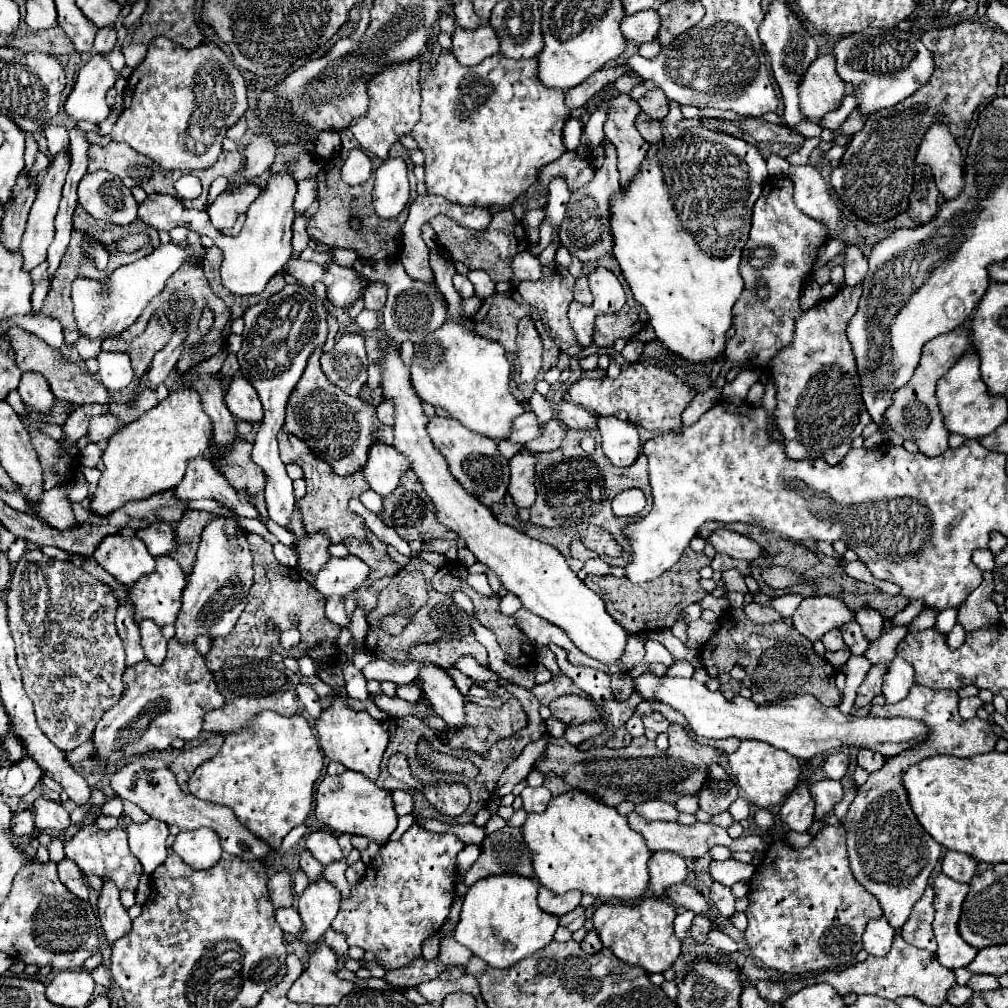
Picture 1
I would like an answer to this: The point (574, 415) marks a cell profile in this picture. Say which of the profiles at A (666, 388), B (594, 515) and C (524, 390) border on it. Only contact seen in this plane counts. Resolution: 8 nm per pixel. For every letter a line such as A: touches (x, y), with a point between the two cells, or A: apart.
A: touches (584, 408)
B: touches (576, 430)
C: apart

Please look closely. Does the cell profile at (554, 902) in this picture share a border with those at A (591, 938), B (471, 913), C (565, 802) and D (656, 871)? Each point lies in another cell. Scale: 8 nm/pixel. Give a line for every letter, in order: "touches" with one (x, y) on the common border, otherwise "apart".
A: apart
B: touches (540, 907)
C: touches (558, 893)
D: apart

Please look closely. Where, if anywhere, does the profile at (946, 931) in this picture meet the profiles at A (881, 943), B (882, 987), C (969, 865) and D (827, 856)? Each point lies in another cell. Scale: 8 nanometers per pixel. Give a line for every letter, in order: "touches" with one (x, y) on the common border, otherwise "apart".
A: apart
B: touches (941, 963)
C: touches (954, 879)
D: apart

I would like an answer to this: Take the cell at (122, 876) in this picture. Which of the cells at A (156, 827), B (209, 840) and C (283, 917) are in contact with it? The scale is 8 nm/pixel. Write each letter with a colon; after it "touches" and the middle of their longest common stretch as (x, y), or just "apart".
A: touches (133, 853)
B: apart
C: apart

